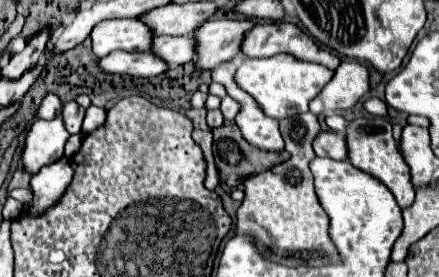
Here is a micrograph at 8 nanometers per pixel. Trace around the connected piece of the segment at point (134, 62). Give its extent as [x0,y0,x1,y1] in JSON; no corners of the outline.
[97,51,167,77]

